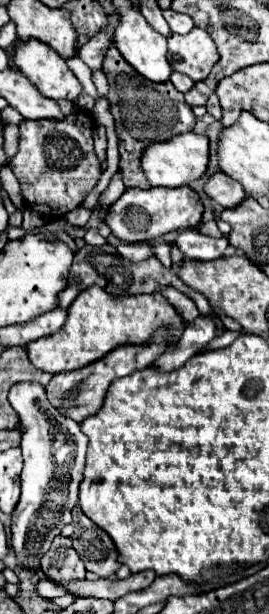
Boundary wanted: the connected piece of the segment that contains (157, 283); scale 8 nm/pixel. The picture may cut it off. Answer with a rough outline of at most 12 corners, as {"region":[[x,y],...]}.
{"region":[[114,246],[74,254],[58,306],[98,284],[116,296],[178,288],[202,314],[216,314],[158,258],[134,264]]}

